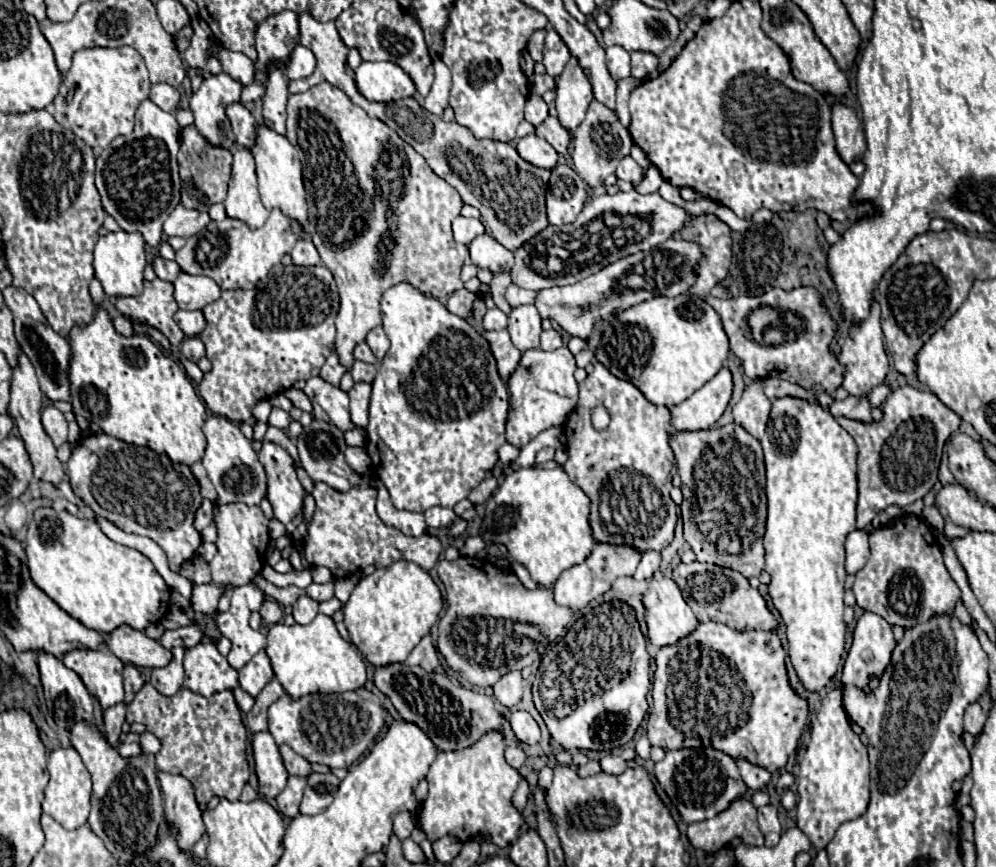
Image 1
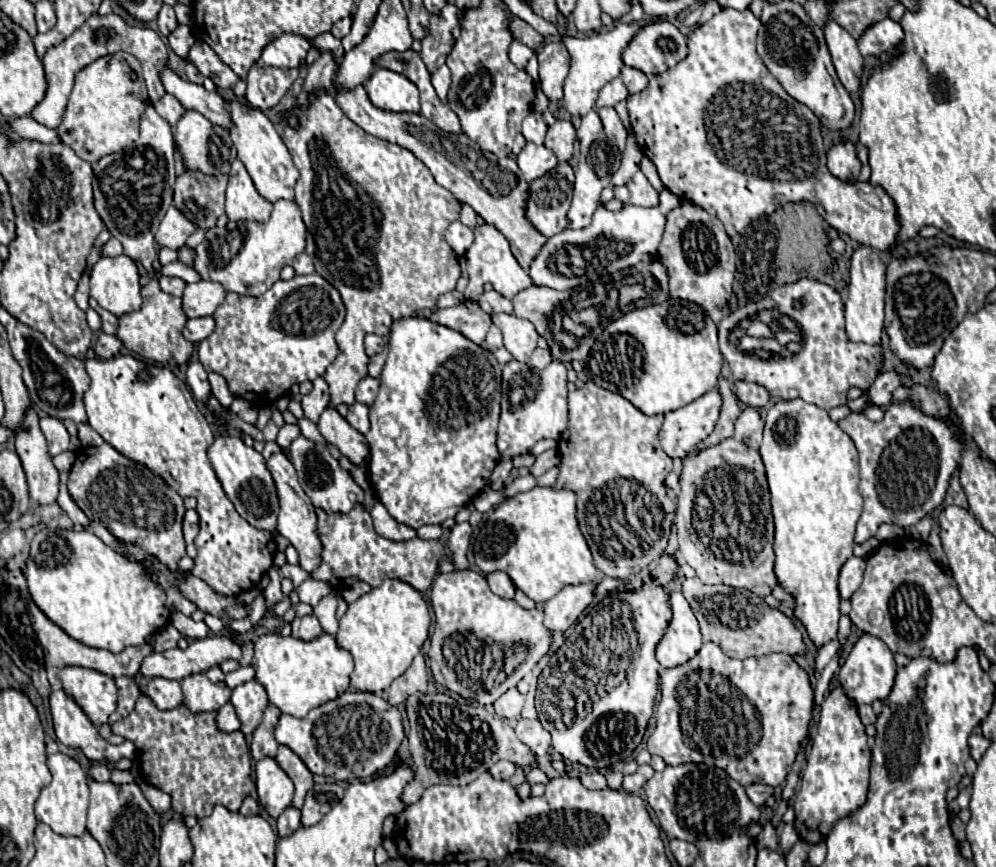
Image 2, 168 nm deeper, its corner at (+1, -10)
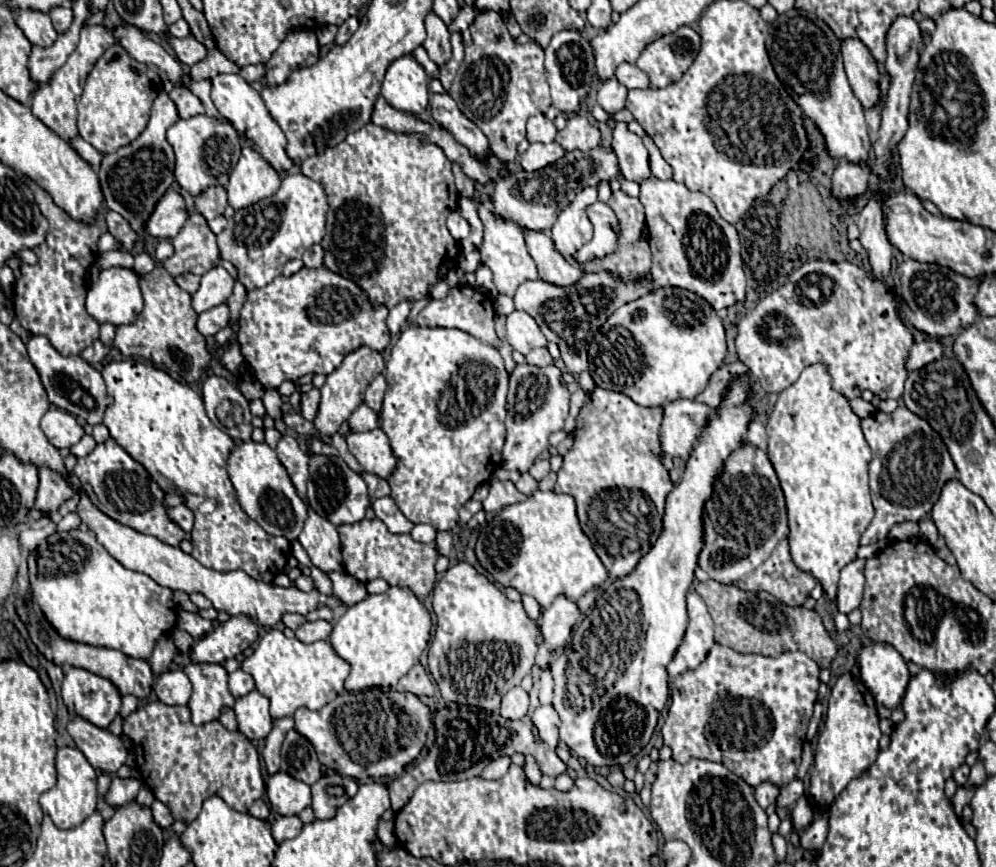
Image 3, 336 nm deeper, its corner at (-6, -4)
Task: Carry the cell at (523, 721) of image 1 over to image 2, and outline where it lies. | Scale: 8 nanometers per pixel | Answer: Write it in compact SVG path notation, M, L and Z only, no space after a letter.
M520 718L514 730L516 730L518 738L536 752L536 756L544 756L548 752L548 748L550 748L550 732L540 724L540 720L524 720L524 718Z

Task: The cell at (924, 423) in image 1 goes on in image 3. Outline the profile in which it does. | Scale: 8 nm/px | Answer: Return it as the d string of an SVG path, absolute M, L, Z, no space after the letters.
M905 404L891 414L875 412L863 418L861 428L873 452L869 462L869 488L875 508L875 516L863 532L861 544L873 544L887 538L889 528L897 522L919 522L927 518L939 498L939 484L943 488L949 480L957 478L957 468L941 436Z

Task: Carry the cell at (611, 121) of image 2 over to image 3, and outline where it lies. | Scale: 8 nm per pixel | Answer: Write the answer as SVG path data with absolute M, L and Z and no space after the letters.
M625 122L615 124L611 146L617 154L619 168L627 180L641 182L641 180L645 180L645 176L651 176L647 150L645 150L641 138L637 134L629 132Z

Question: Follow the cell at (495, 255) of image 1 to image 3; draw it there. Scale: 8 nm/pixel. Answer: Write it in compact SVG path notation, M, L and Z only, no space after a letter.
M483 200L479 204L479 218L485 226L485 234L483 234L483 242L479 246L479 252L481 252L481 262L485 266L491 268L493 272L493 282L499 290L499 294L505 294L505 296L513 296L515 290L519 288L519 284L523 284L525 280L537 280L537 268L533 264L533 258L529 256L527 248L525 248L525 240L523 240L523 234L521 234L521 228L511 222L511 220L505 220L505 218L499 218L495 212L493 212L493 202L491 200Z

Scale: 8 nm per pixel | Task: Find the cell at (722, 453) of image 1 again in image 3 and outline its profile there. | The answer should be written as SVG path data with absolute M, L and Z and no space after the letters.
M745 442L723 462L723 468L713 484L713 494L703 506L703 550L699 554L699 566L709 574L711 580L721 584L737 584L739 588L747 586L747 590L765 590L789 606L801 606L817 580L793 564L789 556L787 534L785 498L775 470L763 450Z

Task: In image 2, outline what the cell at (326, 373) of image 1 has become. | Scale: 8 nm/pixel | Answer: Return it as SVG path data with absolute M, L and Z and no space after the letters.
M316 378L314 380L314 390L306 396L302 396L302 408L304 408L304 416L312 422L318 422L322 410L328 408L328 384L324 382L324 378Z

